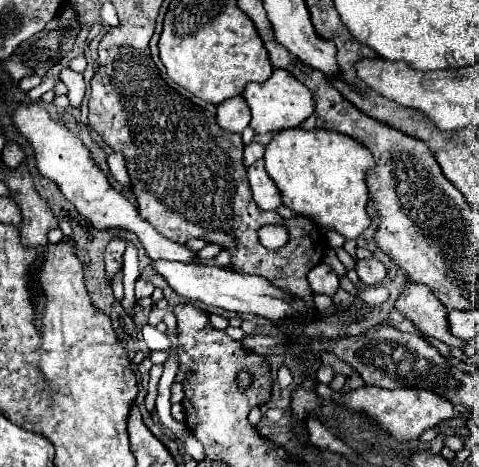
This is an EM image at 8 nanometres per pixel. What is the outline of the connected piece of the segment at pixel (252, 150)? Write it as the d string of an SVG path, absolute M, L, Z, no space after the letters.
M256 142L248 144L248 146L244 148L244 164L246 164L246 166L252 166L256 160L264 158L264 152L266 152L266 148L264 148L262 144L256 144Z

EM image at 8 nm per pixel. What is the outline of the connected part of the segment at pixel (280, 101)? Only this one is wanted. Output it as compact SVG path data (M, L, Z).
M282 68L274 70L274 74L262 84L258 84L258 82L248 84L242 96L252 110L250 128L256 134L278 132L278 130L284 130L284 128L300 126L304 120L310 118L310 114L314 112L314 106L316 106L310 90L306 86L302 86L302 82L298 82L288 70L282 70Z

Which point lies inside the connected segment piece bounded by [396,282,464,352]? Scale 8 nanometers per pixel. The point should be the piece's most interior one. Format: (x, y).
(430, 316)

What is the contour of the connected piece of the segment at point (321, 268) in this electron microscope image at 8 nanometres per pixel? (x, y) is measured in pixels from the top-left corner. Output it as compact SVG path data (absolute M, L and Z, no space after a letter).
M320 262L318 266L314 266L308 272L308 282L310 282L310 288L314 292L320 292L320 294L334 296L334 292L338 290L338 276L336 276L336 272L324 262Z

